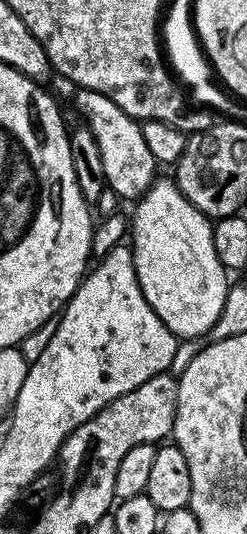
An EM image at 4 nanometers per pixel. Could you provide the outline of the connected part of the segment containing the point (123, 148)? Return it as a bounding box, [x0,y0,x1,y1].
[72,89,158,200]

